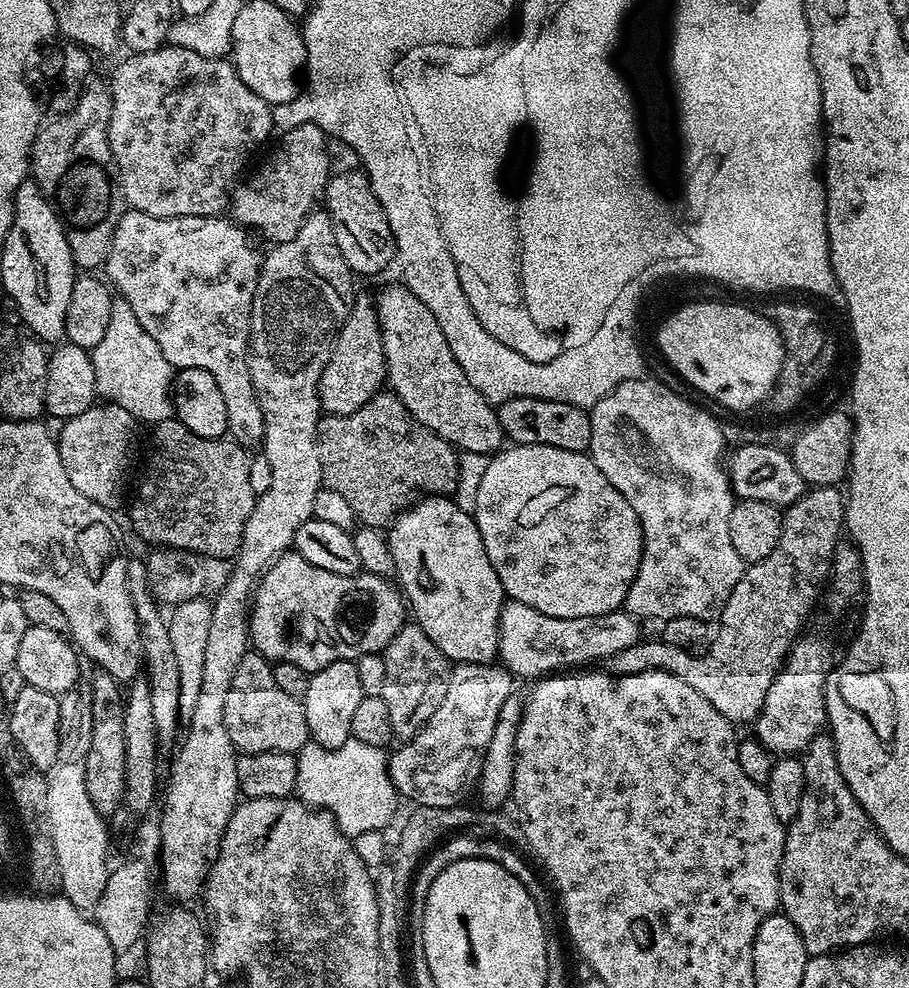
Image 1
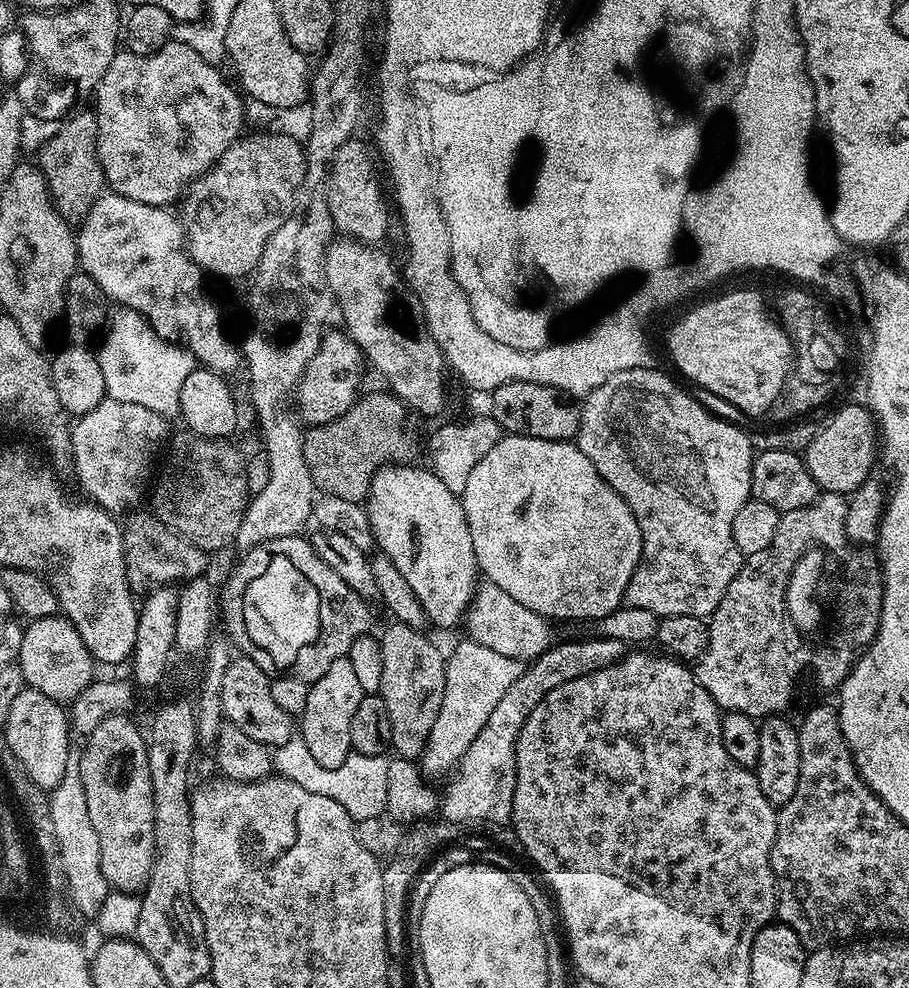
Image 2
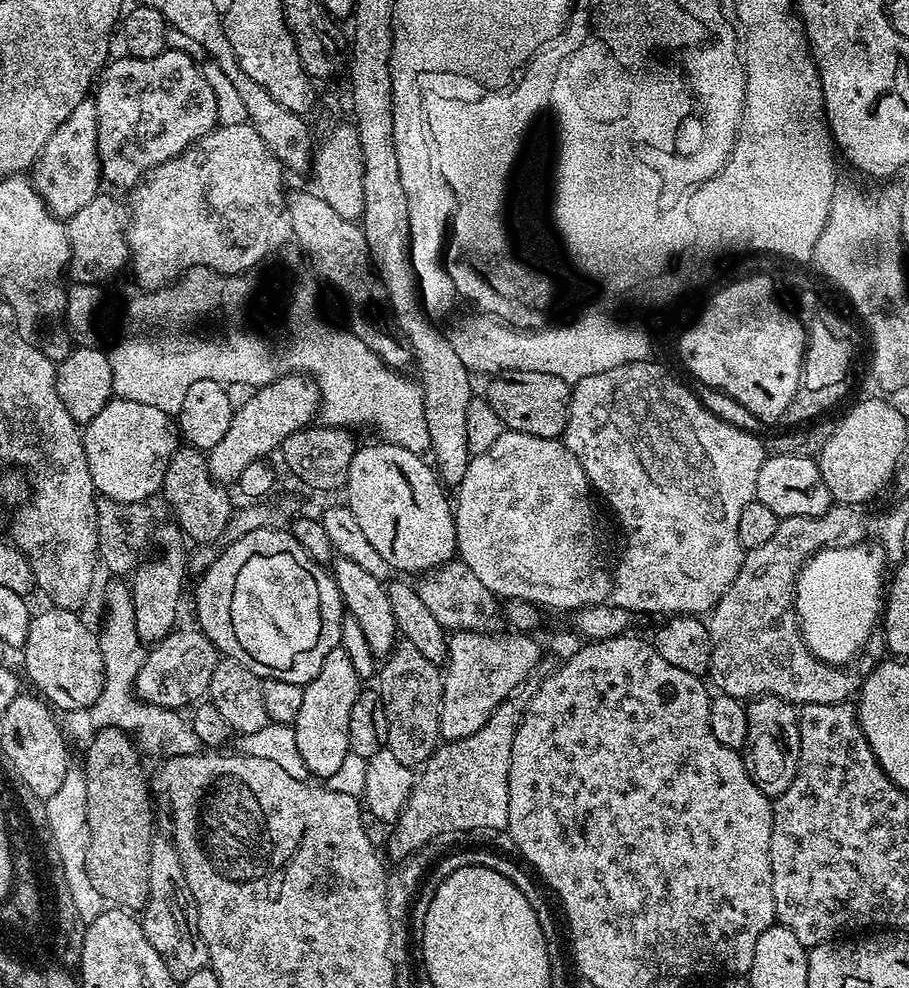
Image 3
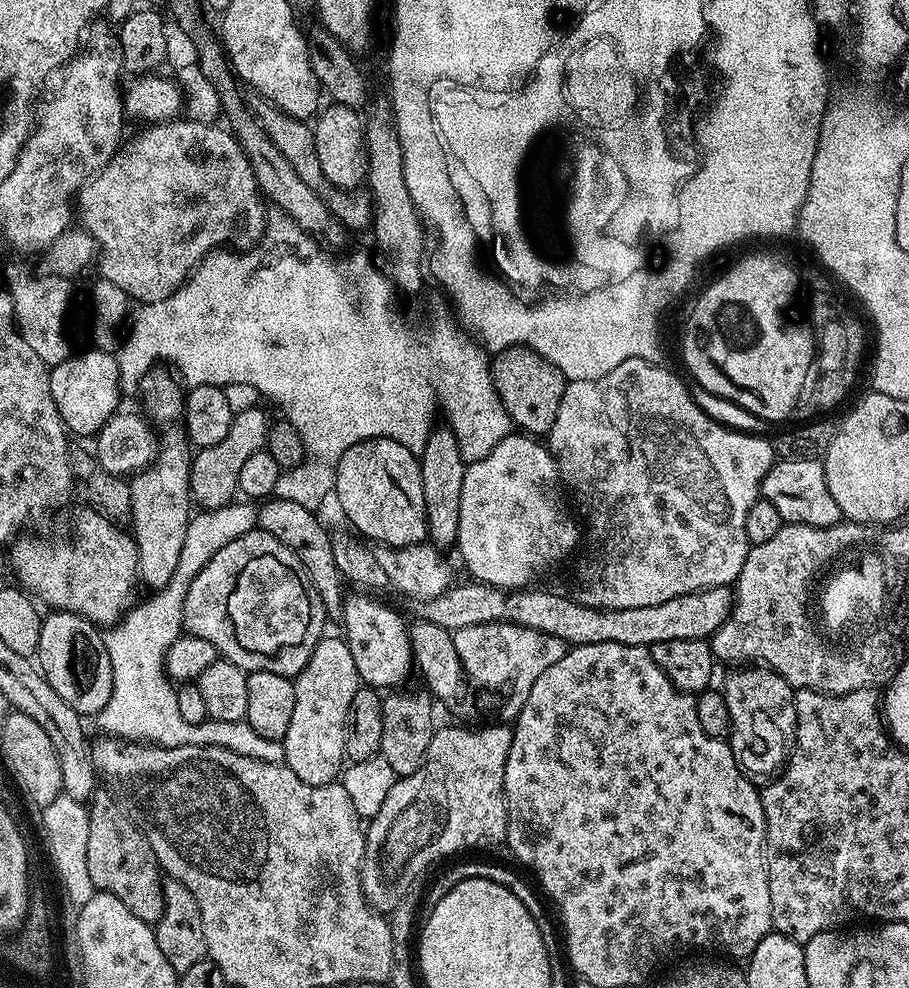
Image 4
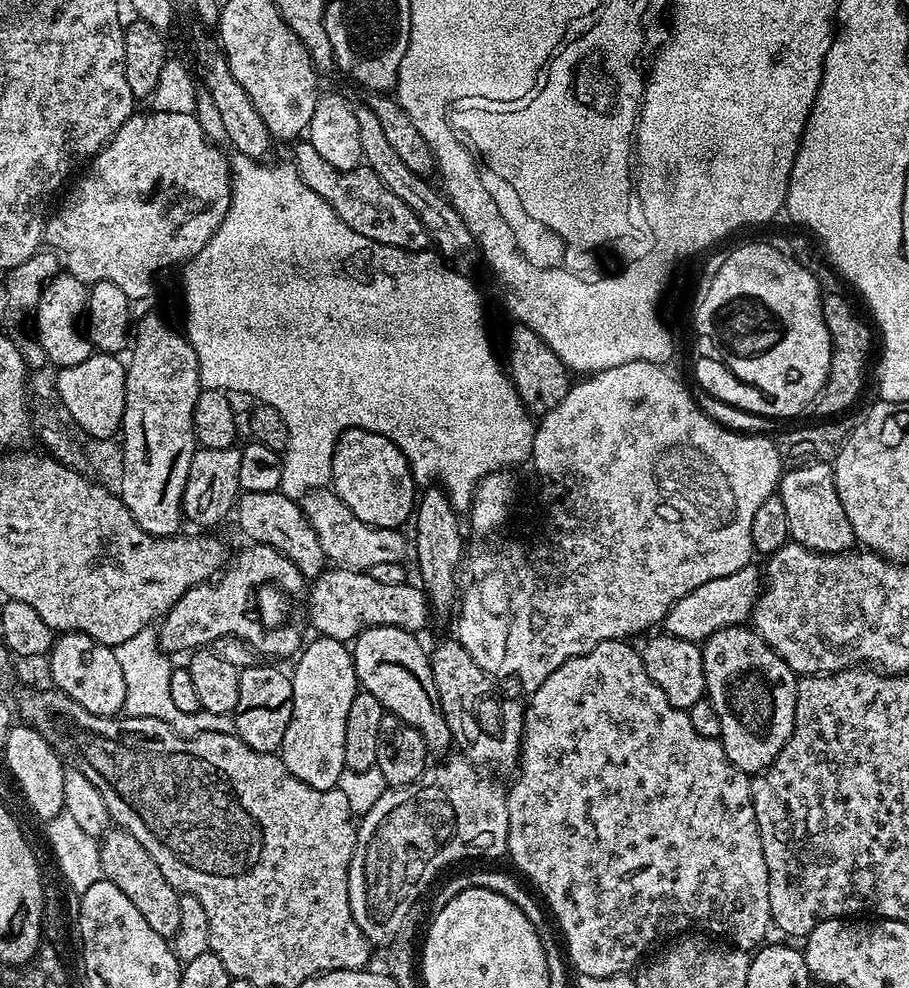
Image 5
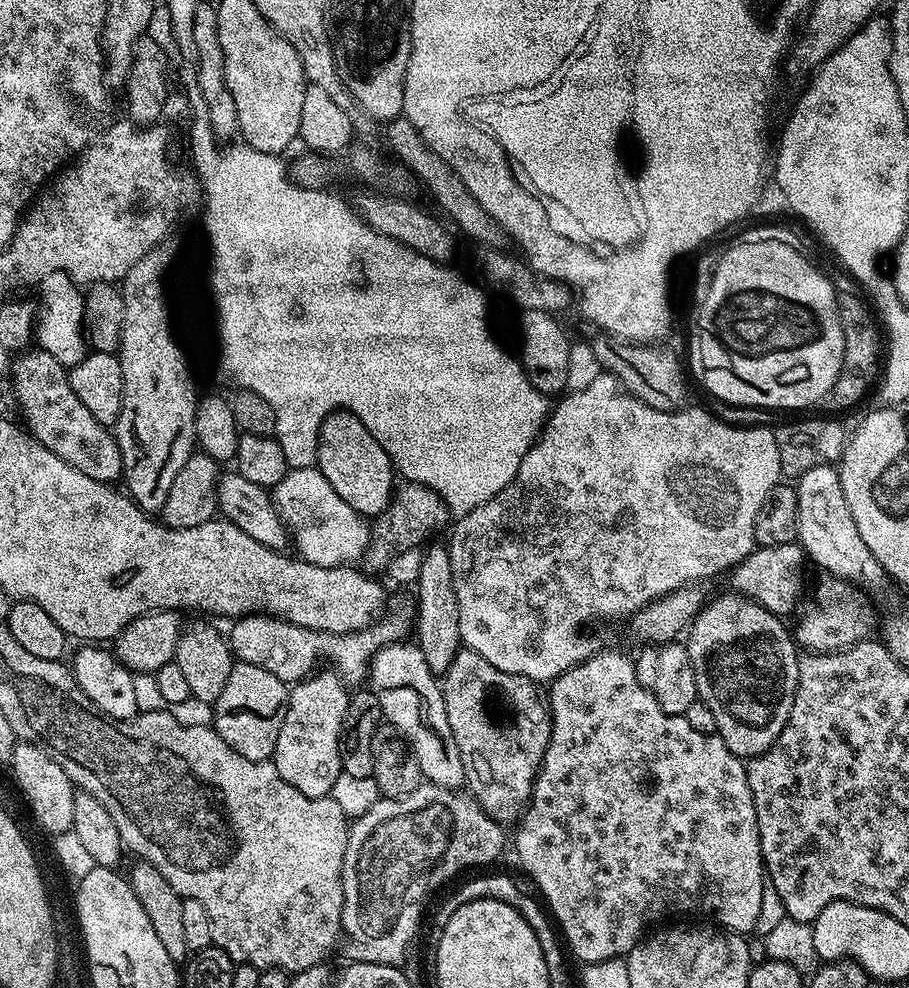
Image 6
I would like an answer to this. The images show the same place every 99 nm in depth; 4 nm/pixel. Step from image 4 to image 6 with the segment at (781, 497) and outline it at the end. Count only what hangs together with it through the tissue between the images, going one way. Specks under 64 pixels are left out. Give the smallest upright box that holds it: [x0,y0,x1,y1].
[794,464,890,590]

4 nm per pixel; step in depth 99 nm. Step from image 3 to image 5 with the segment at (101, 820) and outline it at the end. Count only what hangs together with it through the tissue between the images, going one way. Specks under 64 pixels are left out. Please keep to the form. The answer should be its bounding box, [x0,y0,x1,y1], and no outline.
[98,827,181,938]

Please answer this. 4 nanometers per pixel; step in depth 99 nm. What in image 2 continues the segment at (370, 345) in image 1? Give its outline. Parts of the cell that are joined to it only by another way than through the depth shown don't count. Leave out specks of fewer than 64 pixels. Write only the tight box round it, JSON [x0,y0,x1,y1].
[294,330,366,425]

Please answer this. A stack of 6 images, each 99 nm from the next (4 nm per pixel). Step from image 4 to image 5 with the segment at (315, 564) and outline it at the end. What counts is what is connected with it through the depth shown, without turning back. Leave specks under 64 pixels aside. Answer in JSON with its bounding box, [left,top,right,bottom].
[238,491,326,578]

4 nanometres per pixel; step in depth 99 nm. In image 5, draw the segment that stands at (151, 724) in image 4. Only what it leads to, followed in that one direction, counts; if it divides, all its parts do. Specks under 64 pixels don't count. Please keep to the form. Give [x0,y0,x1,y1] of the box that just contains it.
[115,627,232,736]

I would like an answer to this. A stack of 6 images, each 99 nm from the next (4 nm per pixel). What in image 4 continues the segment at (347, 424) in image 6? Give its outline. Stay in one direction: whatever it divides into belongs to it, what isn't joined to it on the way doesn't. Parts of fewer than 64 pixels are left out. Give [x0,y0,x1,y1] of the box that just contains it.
[334,438,429,548]

